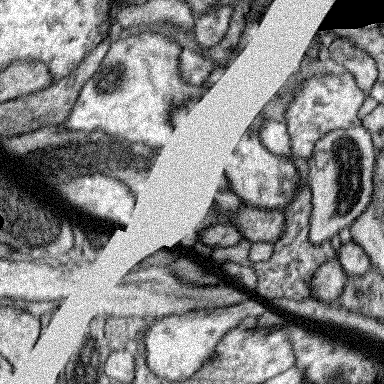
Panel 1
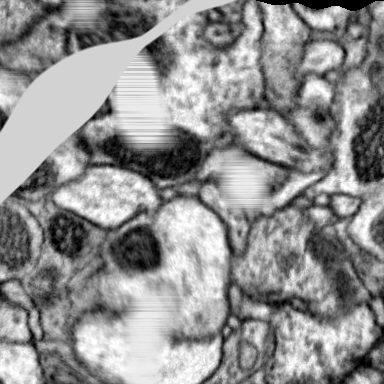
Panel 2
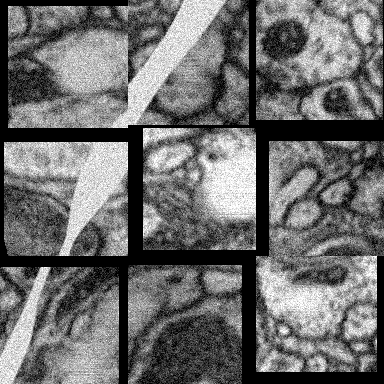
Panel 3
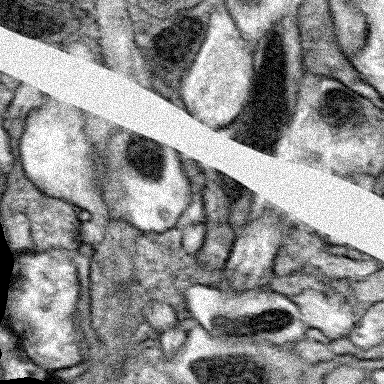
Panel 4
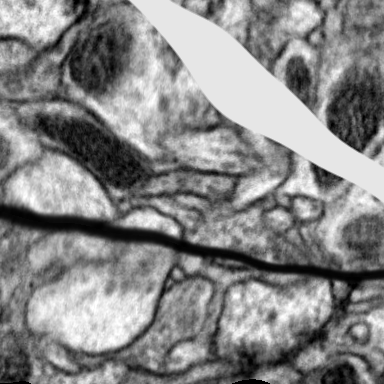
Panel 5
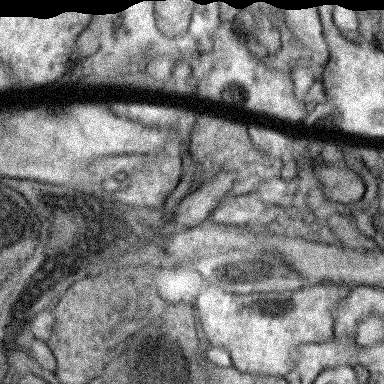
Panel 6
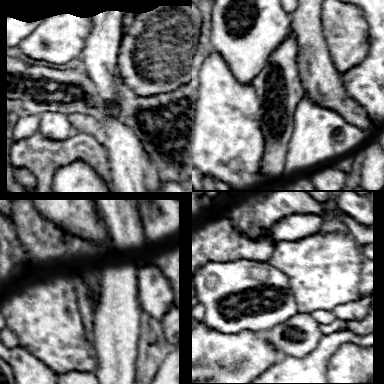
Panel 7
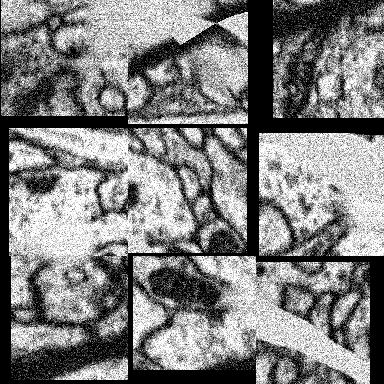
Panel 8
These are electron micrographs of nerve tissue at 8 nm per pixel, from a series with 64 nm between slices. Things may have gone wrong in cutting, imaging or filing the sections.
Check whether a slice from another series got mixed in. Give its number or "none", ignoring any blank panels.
none

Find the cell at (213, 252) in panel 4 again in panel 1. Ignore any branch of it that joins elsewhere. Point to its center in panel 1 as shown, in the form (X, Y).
(255, 227)

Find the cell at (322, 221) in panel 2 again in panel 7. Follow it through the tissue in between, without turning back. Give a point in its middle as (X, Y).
(154, 295)

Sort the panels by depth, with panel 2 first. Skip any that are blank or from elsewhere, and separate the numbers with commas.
2, 5, 4, 1, 7, 8, 6, 3

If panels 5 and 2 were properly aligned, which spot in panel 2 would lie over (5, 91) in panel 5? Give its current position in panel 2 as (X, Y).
(2, 57)

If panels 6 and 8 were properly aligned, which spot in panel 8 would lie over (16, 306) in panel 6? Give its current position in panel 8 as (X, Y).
(298, 66)

